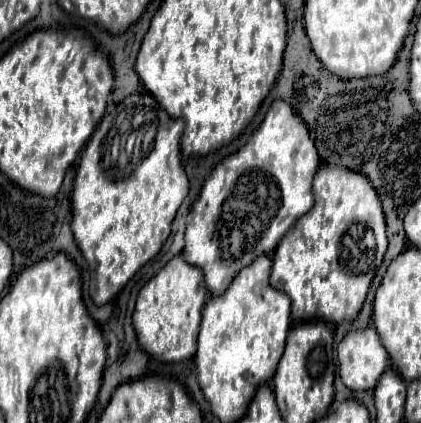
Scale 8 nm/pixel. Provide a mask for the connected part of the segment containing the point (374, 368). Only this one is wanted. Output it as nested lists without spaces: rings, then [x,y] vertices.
[[[367,325],[363,329],[357,331],[349,331],[341,343],[337,345],[337,359],[339,359],[339,375],[343,379],[343,383],[351,389],[351,391],[365,391],[365,389],[373,389],[379,375],[389,367],[389,355],[387,349],[383,347],[377,331],[373,325]]]

